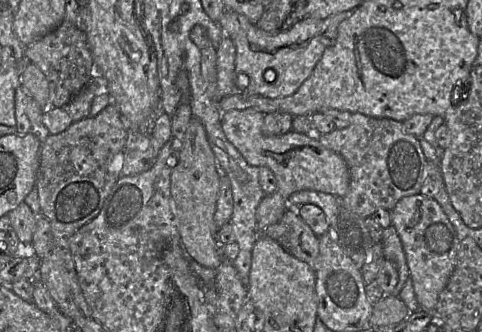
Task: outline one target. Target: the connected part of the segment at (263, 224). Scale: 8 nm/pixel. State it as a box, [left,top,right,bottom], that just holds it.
[220,109,350,232]

